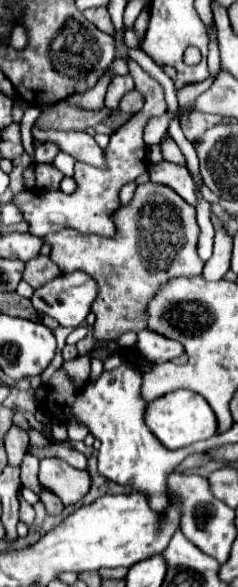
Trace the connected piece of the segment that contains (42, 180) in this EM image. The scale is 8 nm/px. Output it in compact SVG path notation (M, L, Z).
M36 163L36 187L38 189L58 189L62 173L52 163Z

